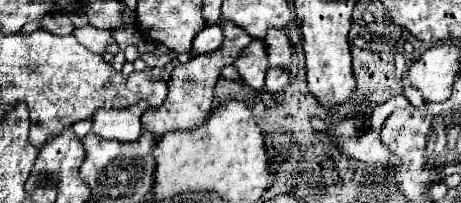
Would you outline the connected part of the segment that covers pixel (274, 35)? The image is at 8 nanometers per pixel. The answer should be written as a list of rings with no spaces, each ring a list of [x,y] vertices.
[[[272,29],[264,37],[268,45],[268,61],[270,67],[280,67],[280,69],[290,69],[292,63],[292,43],[286,37],[282,29]]]

